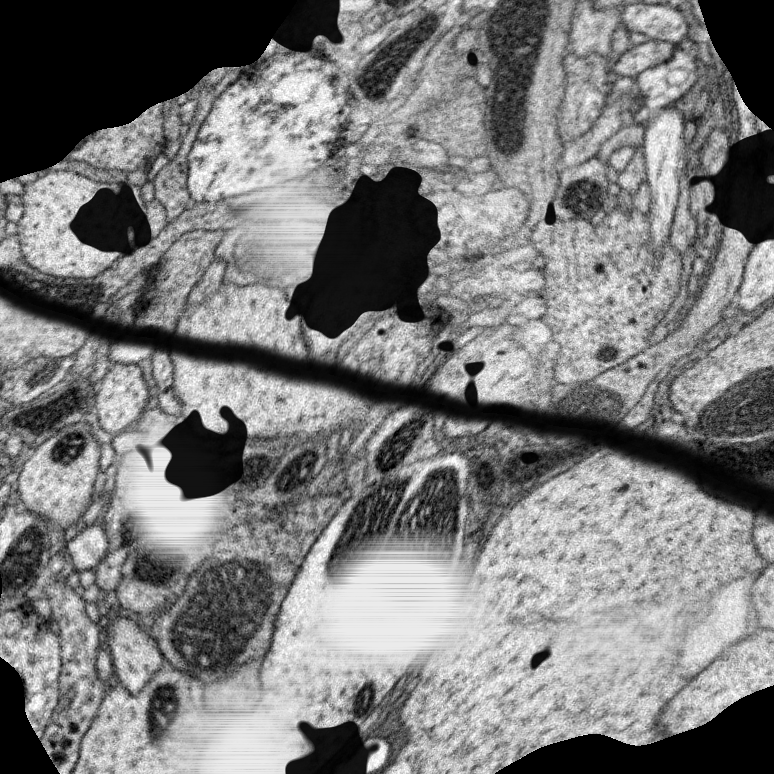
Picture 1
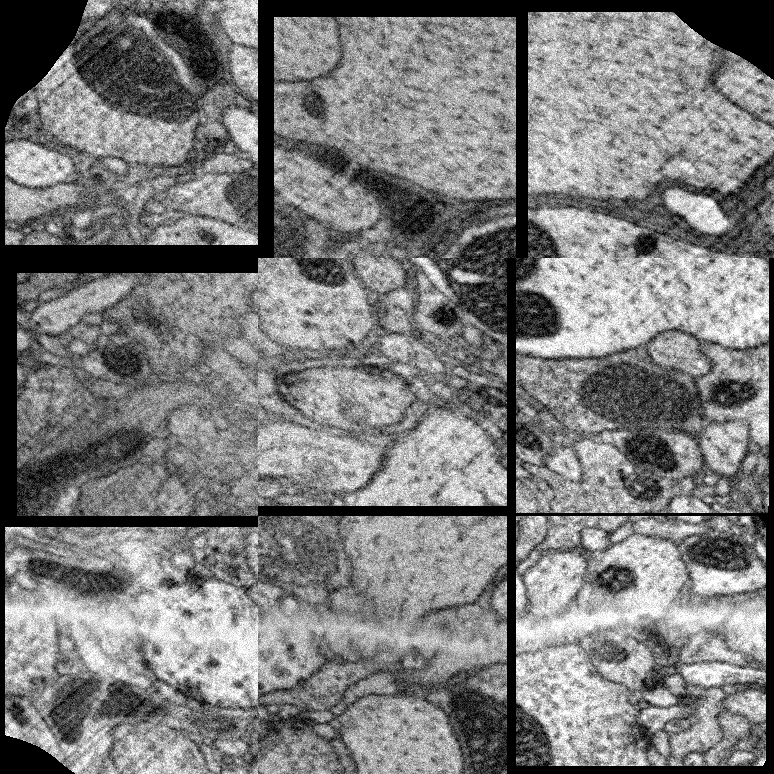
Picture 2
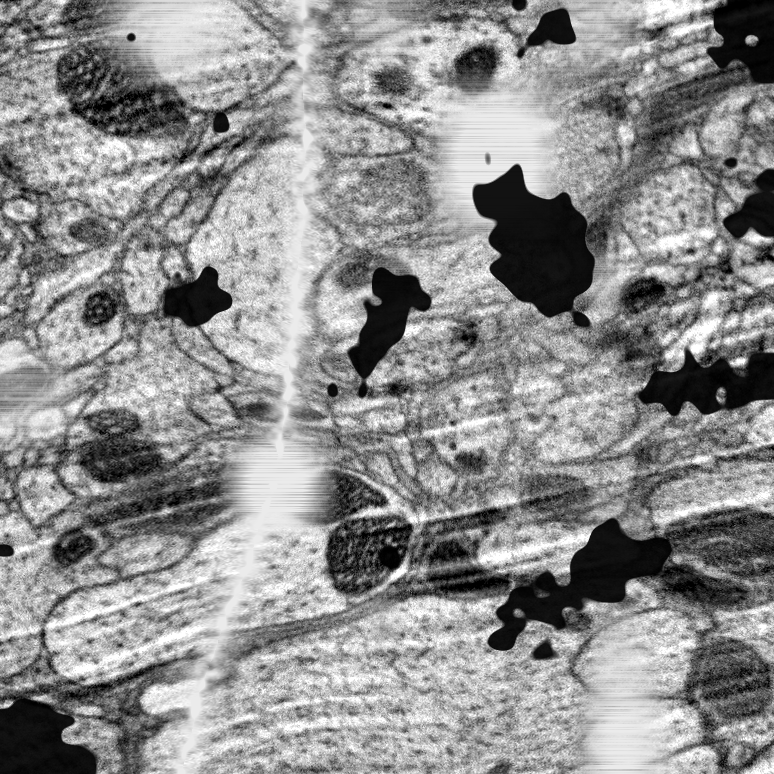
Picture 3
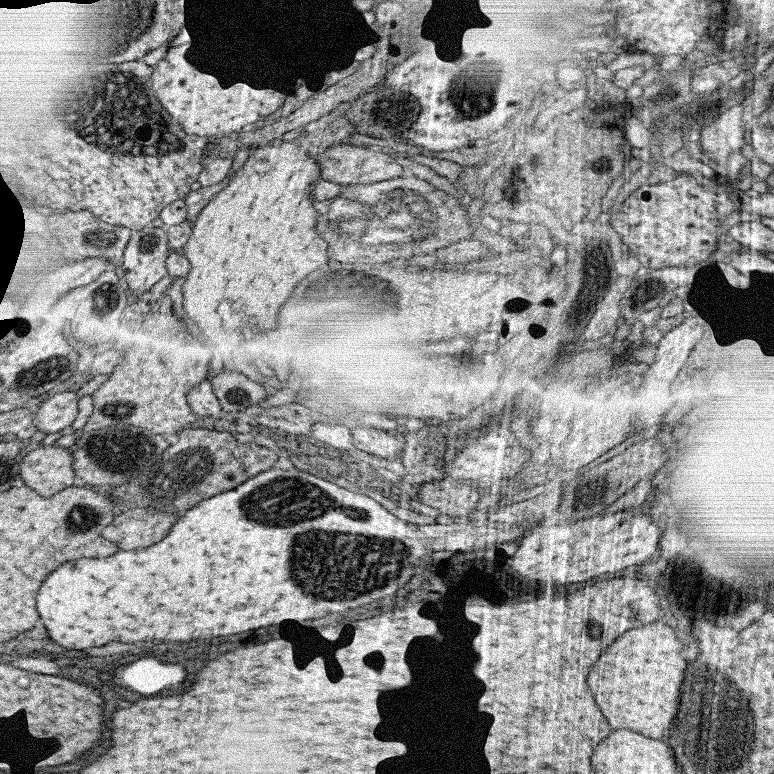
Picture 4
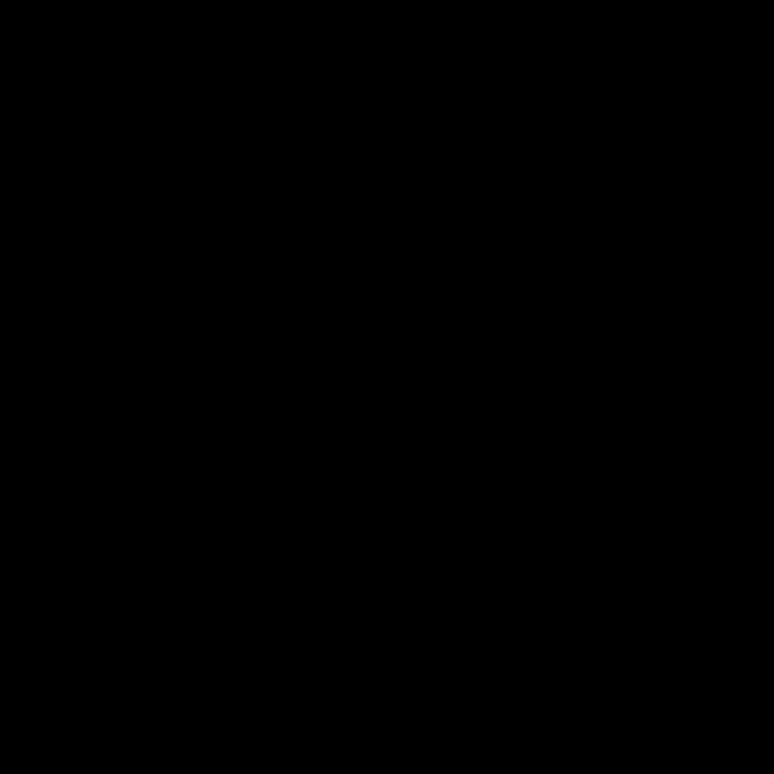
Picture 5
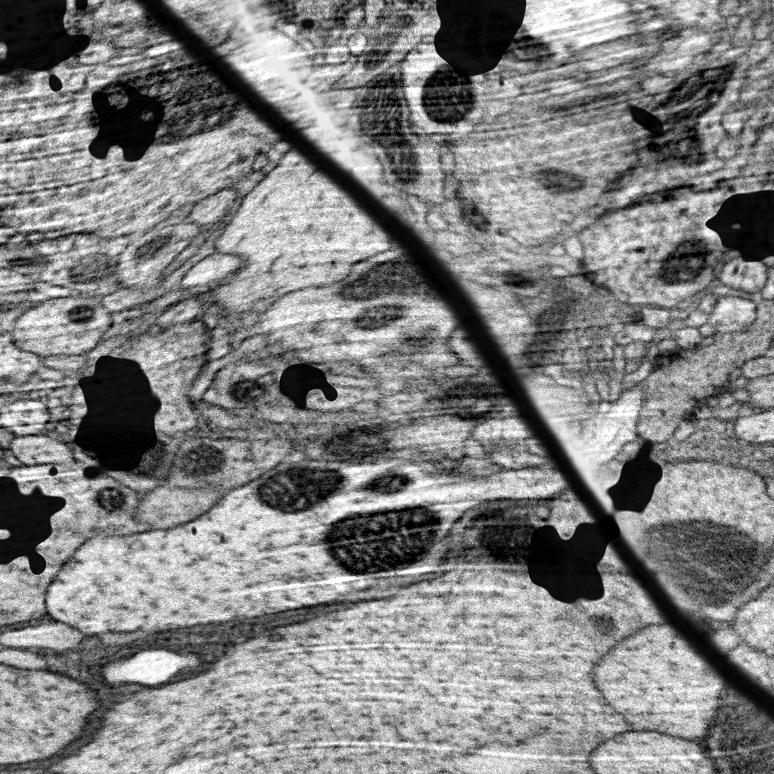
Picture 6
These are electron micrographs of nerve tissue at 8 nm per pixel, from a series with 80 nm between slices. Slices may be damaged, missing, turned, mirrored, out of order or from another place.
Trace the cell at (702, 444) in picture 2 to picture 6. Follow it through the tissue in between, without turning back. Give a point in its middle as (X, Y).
(40, 449)

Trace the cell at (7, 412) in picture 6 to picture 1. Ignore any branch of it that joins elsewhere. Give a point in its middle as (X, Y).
(87, 549)

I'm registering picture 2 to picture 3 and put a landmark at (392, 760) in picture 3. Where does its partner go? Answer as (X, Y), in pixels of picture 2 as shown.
(538, 48)

